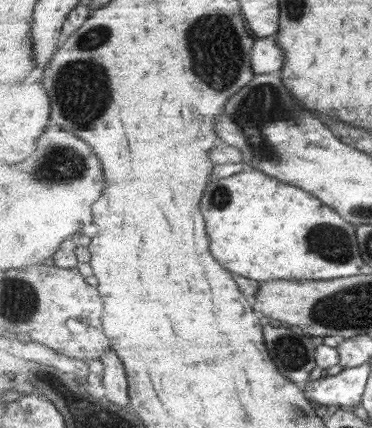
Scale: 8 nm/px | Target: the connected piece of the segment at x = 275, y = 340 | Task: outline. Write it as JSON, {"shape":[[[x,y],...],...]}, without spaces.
{"shape":[[[270,326],[263,327],[264,336],[267,341],[267,348],[271,353],[276,366],[290,380],[304,386],[310,380],[310,372],[317,366],[315,354],[317,346],[312,343],[312,337],[305,333],[300,327],[284,328]]]}

